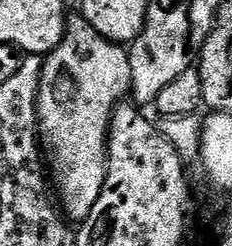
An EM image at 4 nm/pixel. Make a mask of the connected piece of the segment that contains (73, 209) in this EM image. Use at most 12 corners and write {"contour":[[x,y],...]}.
{"contour":[[67,16],[38,84],[40,148],[67,222],[104,191],[127,46]]}

